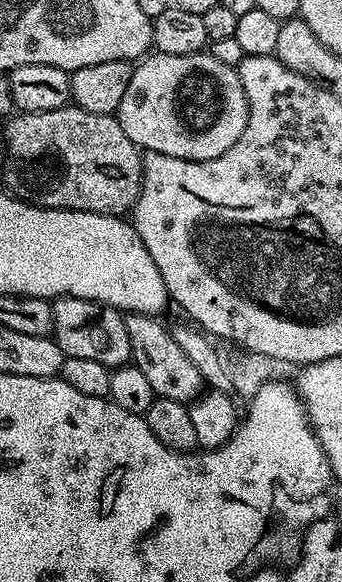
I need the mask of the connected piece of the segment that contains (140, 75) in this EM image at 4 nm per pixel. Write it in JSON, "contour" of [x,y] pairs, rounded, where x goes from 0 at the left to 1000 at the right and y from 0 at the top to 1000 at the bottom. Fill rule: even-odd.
{"contour":[[[453,88],[386,117],[377,149],[365,149],[342,199],[365,232],[377,232],[409,258],[506,266],[544,277],[608,277],[635,273],[635,266],[658,266],[658,259],[705,239],[705,225],[716,225],[722,210],[722,165],[696,117],[646,108],[646,101],[611,88],[564,95],[482,95]]]}

